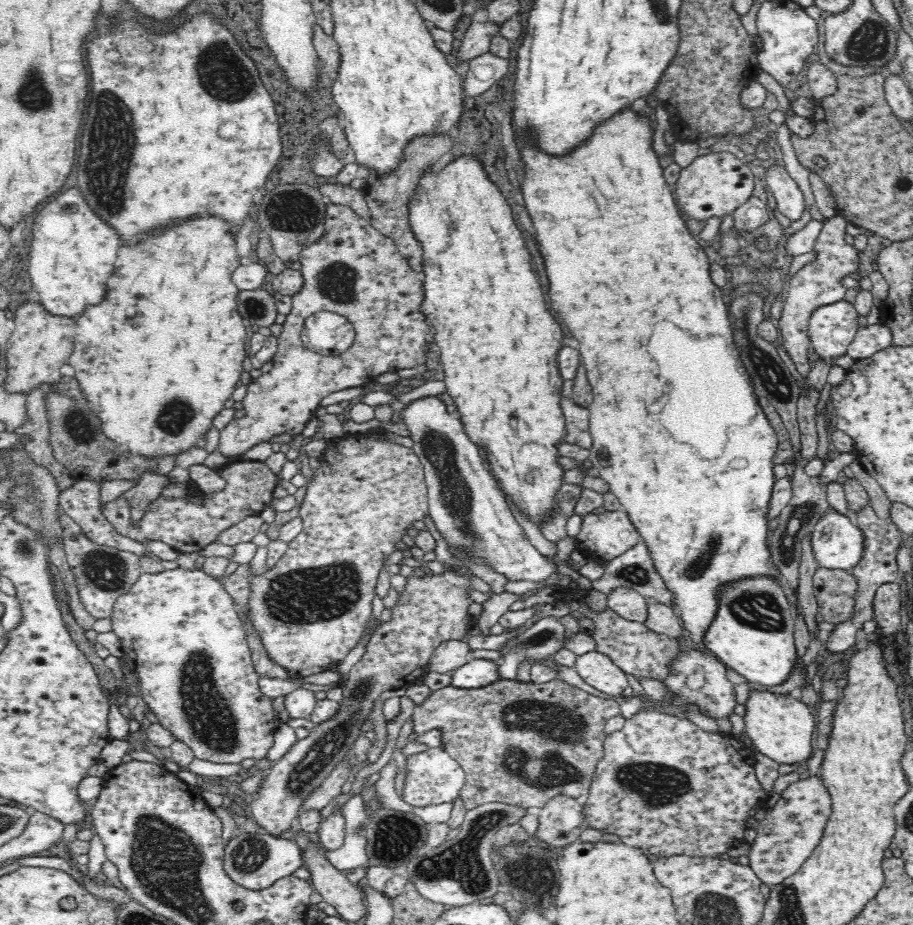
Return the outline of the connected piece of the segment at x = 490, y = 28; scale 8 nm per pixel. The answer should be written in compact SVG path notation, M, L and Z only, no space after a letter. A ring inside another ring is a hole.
M487 21L484 23L472 22L467 28L463 39L457 41L455 49L458 50L461 61L469 61L477 56L489 52L492 38L499 34L500 26Z

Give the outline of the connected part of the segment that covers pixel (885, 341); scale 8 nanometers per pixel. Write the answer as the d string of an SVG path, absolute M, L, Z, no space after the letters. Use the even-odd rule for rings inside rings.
M869 324L860 327L847 346L847 355L852 359L870 358L875 352L891 345L892 333L882 324Z

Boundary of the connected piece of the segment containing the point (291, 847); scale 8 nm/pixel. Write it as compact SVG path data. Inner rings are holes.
M261 831L255 834L238 833L224 848L224 871L241 887L253 891L264 890L304 865L302 844L303 841L289 840L286 836L277 838Z

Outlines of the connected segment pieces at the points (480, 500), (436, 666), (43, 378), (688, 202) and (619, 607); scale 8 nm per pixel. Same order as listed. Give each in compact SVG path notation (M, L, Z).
M435 396L421 397L417 400L412 400L410 403L405 404L405 408L400 412L400 418L402 422L406 424L408 432L410 432L410 438L414 442L413 447L411 448L414 451L414 454L420 459L420 462L423 464L425 472L425 483L427 486L427 497L429 502L429 514L441 536L446 540L449 548L453 551L464 551L464 553L473 558L474 562L478 564L486 565L489 568L492 568L493 571L504 575L509 582L520 582L520 581L532 581L535 583L543 583L548 579L552 574L557 572L557 566L553 560L549 560L546 556L543 556L536 550L536 547L533 544L530 544L527 535L523 531L523 528L517 523L517 520L514 518L514 515L511 513L511 508L504 498L504 493L502 489L496 485L496 479L490 475L490 471L485 466L484 459L479 455L479 448L476 446L470 437L466 435L464 431L464 425L462 421L456 414L448 413L446 409L446 404Z
M465 638L462 640L446 640L433 652L427 664L427 671L451 674L470 661L470 651Z
M26 302L15 312L14 332L6 345L8 376L4 380L4 389L10 393L26 393L28 396L39 384L48 386L59 382L62 378L60 368L69 363L74 348L74 318L52 316L43 310L39 303Z
M718 152L698 156L692 163L681 169L678 180L674 184L675 201L680 210L697 221L706 222L709 218L733 215L754 190L754 176L748 170L746 163L740 162L730 152Z
M618 586L614 592L607 596L607 606L610 607L621 618L638 623L644 623L648 617L648 599L632 588Z

